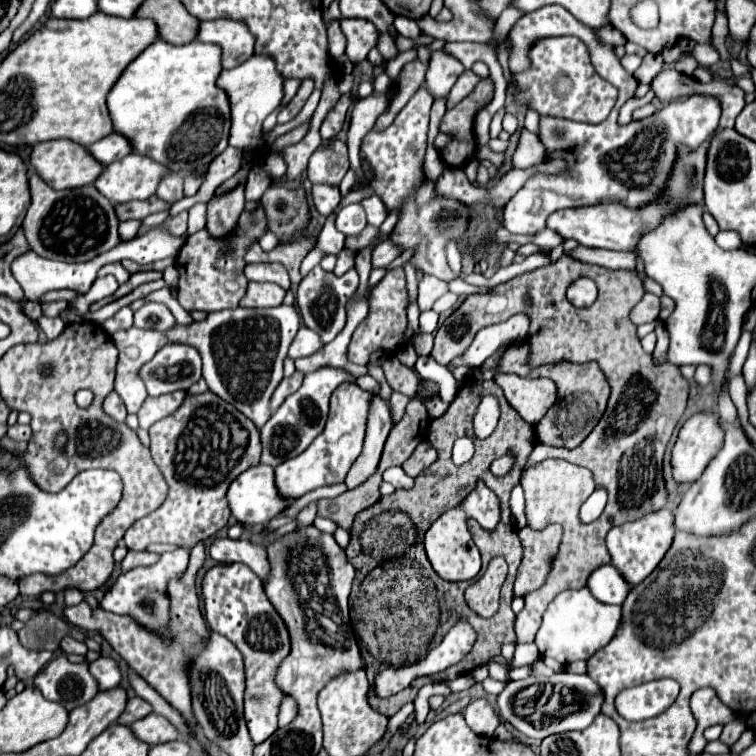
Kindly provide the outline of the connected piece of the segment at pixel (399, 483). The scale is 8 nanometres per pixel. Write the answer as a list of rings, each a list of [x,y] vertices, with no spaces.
[[[388,468],[384,472],[384,480],[390,482],[398,490],[412,490],[414,488],[414,480],[402,468]]]

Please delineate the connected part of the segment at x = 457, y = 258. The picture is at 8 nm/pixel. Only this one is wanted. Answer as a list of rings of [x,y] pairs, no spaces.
[[[450,242],[450,244],[446,246],[446,252],[448,252],[448,264],[450,264],[450,268],[452,268],[456,274],[460,274],[462,256],[460,256],[460,250],[458,250],[456,242]]]

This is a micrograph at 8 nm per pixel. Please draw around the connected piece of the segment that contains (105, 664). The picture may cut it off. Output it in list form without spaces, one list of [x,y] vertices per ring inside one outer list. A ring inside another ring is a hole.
[[[98,658],[94,662],[90,662],[90,672],[94,674],[94,678],[98,680],[100,684],[100,690],[110,690],[110,688],[116,688],[122,680],[122,672],[120,672],[120,666],[116,660],[112,658]]]

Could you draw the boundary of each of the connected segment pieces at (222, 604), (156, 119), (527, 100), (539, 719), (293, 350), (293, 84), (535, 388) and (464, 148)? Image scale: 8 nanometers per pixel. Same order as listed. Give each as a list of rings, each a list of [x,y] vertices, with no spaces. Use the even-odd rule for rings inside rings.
[[[218,564],[210,568],[202,580],[202,596],[204,596],[204,610],[206,622],[212,632],[226,636],[244,656],[246,668],[246,694],[244,694],[244,708],[246,708],[246,722],[254,744],[266,740],[274,734],[278,726],[278,706],[282,700],[282,692],[272,682],[276,666],[280,660],[290,652],[290,640],[284,622],[272,608],[270,600],[266,598],[262,580],[248,570],[244,564]]]
[[[158,38],[124,70],[108,94],[106,102],[114,130],[122,132],[136,152],[168,166],[174,172],[208,166],[228,146],[230,134],[228,94],[216,86],[220,72],[220,46],[208,46],[196,40],[184,46],[172,46],[170,42]]]
[[[558,36],[558,38],[542,38],[530,50],[532,68],[516,74],[516,102],[524,106],[532,106],[538,114],[562,116],[578,122],[598,124],[606,120],[610,110],[616,104],[618,90],[604,82],[590,64],[590,56],[586,46],[574,36]]]
[[[556,672],[552,676],[530,676],[526,680],[510,682],[498,696],[496,710],[502,720],[510,722],[520,734],[528,738],[546,738],[568,730],[584,730],[600,714],[604,696],[600,686],[586,674]]]
[[[302,324],[298,334],[296,334],[296,338],[292,340],[288,356],[290,358],[304,358],[304,356],[310,356],[312,352],[320,350],[320,346],[324,346],[320,342],[320,336],[314,330],[308,330],[308,326]]]
[[[287,79],[284,82],[284,98],[282,99],[281,104],[287,105],[290,100],[294,97],[296,94],[299,86],[301,84],[301,80],[299,79]]]
[[[502,346],[496,354],[482,365],[481,369],[494,372],[494,380],[504,390],[508,402],[516,408],[516,412],[530,424],[540,422],[540,418],[554,406],[556,402],[556,384],[548,378],[524,378],[518,374],[506,374],[500,372],[500,358],[504,356],[504,350],[508,346]]]
[[[484,78],[474,88],[472,94],[468,94],[460,104],[456,104],[452,110],[444,114],[440,130],[450,132],[452,140],[440,154],[452,168],[466,164],[474,156],[476,140],[472,134],[472,116],[480,104],[492,100],[492,94],[494,94],[494,82],[490,78]]]

